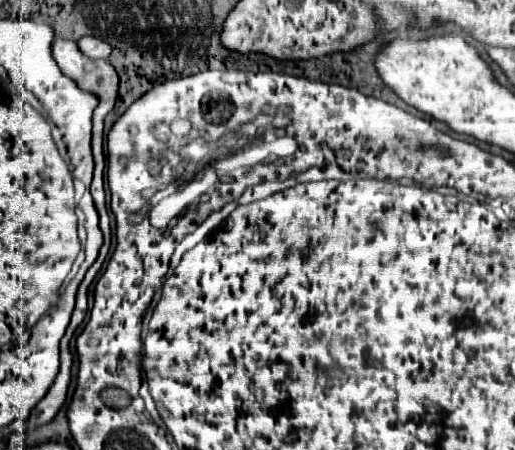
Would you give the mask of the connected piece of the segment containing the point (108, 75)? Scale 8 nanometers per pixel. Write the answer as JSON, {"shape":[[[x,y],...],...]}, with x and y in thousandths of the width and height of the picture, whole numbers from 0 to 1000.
{"shape":[[[109,87],[109,91],[105,91],[105,131],[109,131],[109,140],[120,149],[120,162],[128,162],[132,171],[148,176],[148,180],[151,180],[151,189],[155,189],[159,198],[179,202],[183,211],[190,211],[190,216],[194,216],[194,233],[190,233],[190,242],[183,247],[179,258],[181,280],[177,327],[186,371],[183,371],[181,380],[175,429],[183,447],[183,456],[186,456],[186,469],[190,469],[190,478],[194,478],[194,509],[198,509],[198,518],[202,518],[202,544],[198,544],[198,553],[194,553],[194,567],[190,567],[186,584],[171,598],[171,607],[167,607],[167,616],[163,616],[163,624],[159,624],[159,633],[155,633],[155,642],[151,642],[151,660],[148,660],[148,682],[144,682],[144,696],[140,696],[140,713],[136,713],[136,722],[132,722],[132,731],[128,731],[128,744],[120,749],[120,762],[117,762],[117,802],[144,802],[144,789],[140,789],[140,780],[136,780],[136,753],[140,753],[140,744],[144,744],[148,727],[151,727],[151,722],[163,713],[163,704],[167,704],[167,691],[171,691],[171,656],[167,656],[167,651],[171,651],[171,638],[175,638],[179,620],[186,616],[186,607],[194,602],[194,593],[198,593],[198,584],[202,584],[202,576],[206,576],[206,567],[210,567],[217,540],[214,482],[210,478],[210,469],[206,469],[206,451],[202,451],[202,402],[198,402],[198,389],[202,389],[198,287],[202,287],[202,260],[206,260],[206,256],[221,242],[221,229],[225,229],[225,220],[229,220],[229,189],[233,189],[233,171],[229,171],[229,162],[225,162],[225,153],[217,149],[217,140],[214,140],[214,136],[202,136],[202,131],[194,131],[194,136],[190,136],[190,131],[175,131],[175,127],[167,127],[167,122],[151,109],[151,96],[148,96],[148,91]]]}

